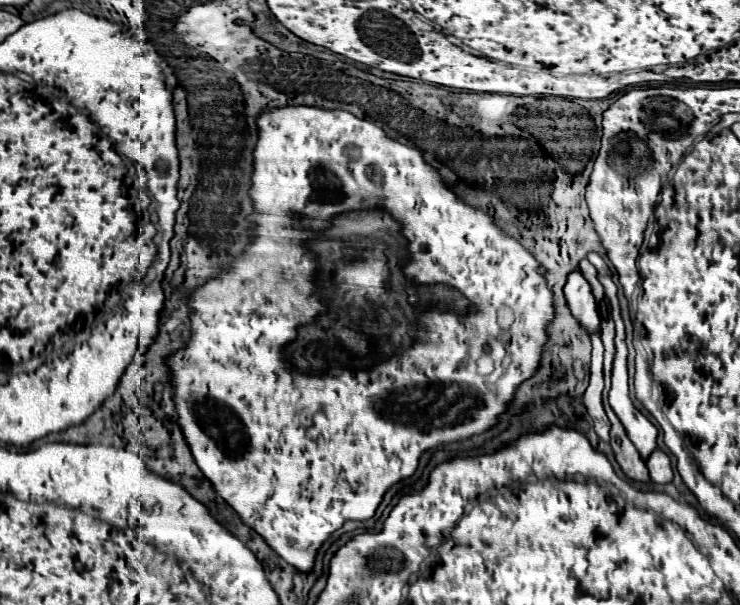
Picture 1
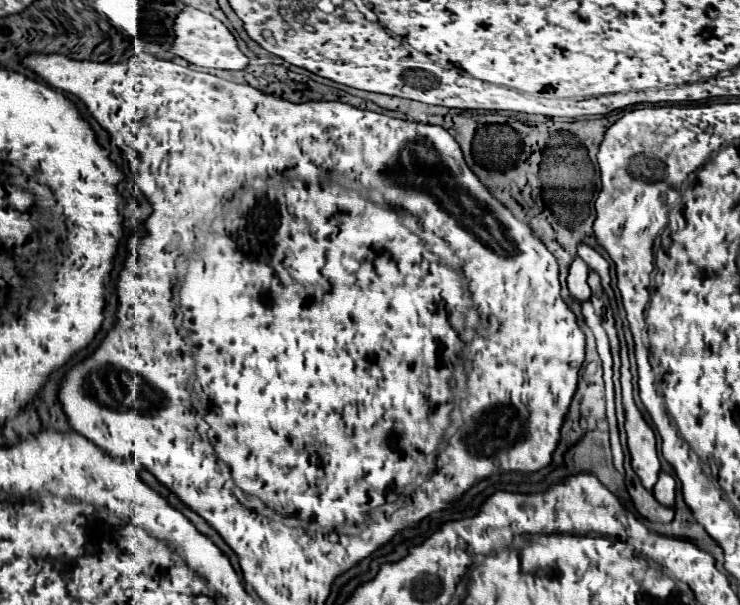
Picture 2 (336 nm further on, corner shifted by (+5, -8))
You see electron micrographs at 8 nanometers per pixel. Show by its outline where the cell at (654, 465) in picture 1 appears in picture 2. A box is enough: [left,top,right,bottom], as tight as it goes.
[652,472,676,506]

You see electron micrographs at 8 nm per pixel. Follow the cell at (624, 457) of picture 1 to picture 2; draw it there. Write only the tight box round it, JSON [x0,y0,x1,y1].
[628,480,674,522]

